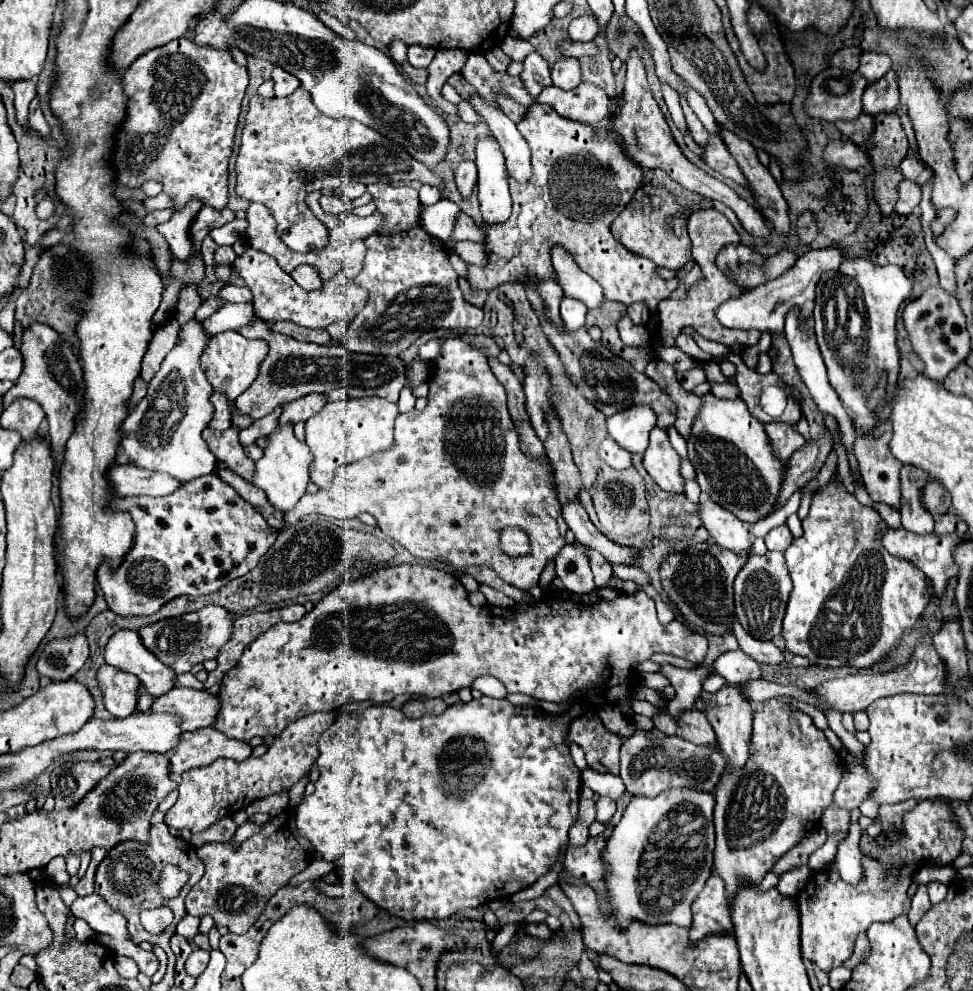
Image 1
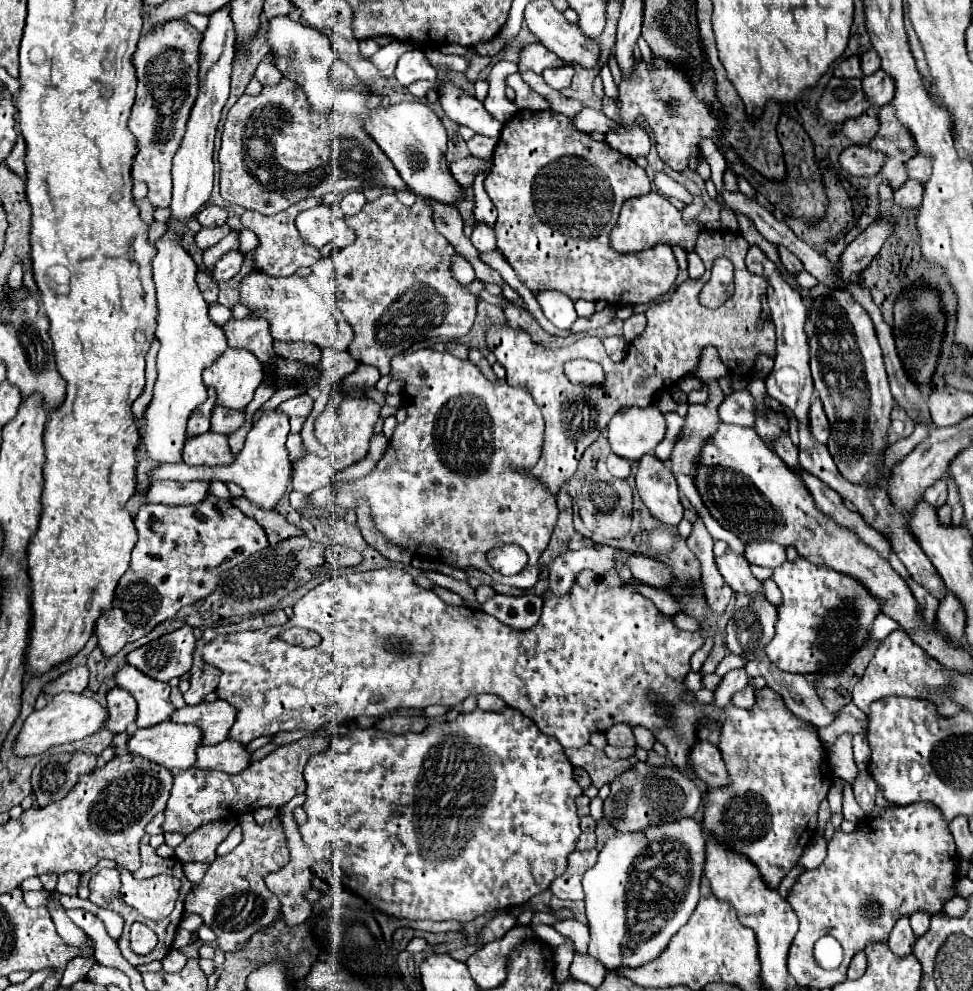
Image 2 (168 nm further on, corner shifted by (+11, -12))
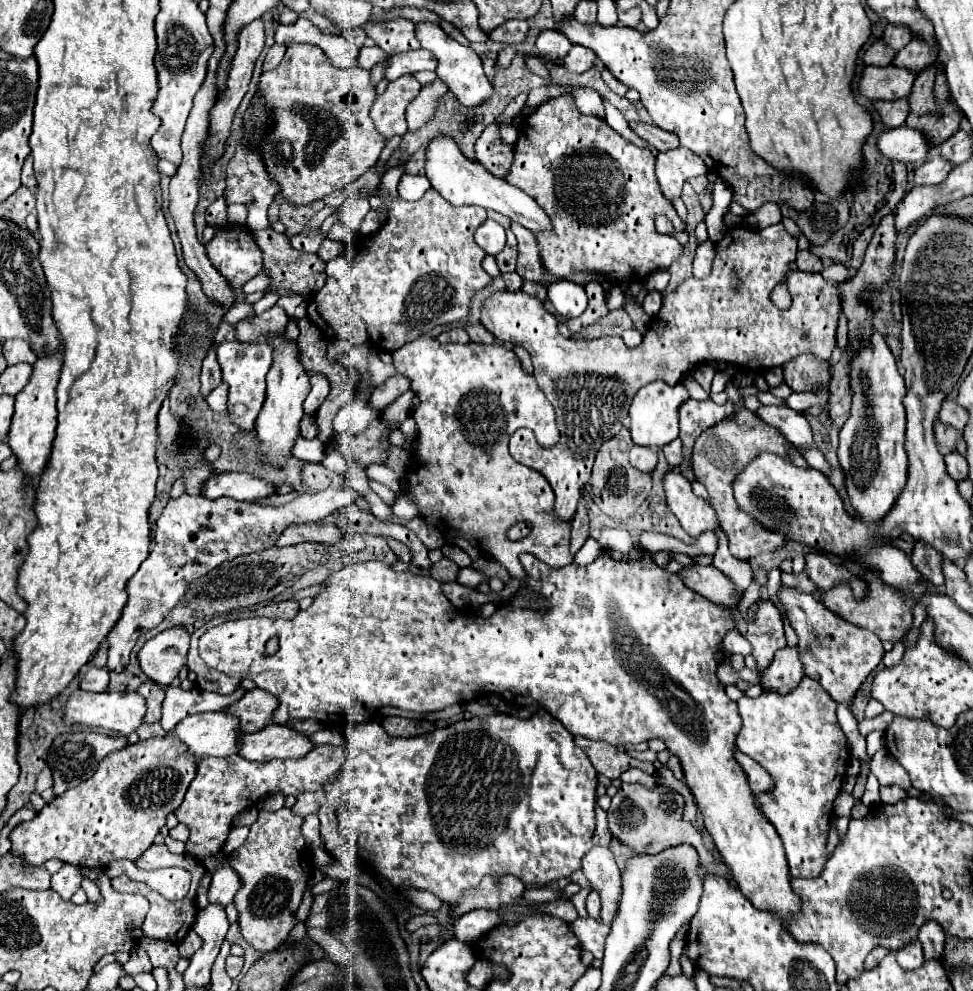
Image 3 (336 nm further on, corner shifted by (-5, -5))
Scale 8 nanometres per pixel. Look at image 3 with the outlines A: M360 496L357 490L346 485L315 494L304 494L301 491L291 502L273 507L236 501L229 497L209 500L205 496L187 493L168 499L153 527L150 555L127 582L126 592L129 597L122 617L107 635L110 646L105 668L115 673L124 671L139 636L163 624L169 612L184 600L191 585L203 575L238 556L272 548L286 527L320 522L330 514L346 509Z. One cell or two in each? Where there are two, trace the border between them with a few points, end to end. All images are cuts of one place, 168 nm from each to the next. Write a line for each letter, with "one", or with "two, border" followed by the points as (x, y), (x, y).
A: one

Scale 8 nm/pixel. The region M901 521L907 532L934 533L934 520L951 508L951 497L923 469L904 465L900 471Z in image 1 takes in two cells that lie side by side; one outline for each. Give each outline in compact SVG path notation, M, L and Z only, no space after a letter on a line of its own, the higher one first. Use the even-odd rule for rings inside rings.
M904 465L900 471L901 521L907 532L928 535L934 533L934 518L920 504L920 492L930 480L923 469Z
M929 480L920 492L920 504L936 519L945 515L951 508L951 497L936 481Z

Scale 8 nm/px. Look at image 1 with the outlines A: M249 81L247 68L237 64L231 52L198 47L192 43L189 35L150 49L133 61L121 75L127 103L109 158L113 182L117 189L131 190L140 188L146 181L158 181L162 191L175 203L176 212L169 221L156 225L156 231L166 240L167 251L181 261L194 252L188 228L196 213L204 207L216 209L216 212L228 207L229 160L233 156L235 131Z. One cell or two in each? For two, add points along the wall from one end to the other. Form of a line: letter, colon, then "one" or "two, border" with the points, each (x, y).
A: two, border (205, 206), (202, 203), (193, 201), (180, 211), (176, 211)

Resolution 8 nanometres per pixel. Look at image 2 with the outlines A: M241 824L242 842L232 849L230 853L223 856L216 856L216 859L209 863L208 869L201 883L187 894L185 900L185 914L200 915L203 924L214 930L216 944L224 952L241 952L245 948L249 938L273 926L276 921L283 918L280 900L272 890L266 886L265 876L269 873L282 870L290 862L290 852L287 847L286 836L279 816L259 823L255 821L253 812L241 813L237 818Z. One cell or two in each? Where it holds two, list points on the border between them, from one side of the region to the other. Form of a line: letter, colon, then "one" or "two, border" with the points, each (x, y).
A: one

